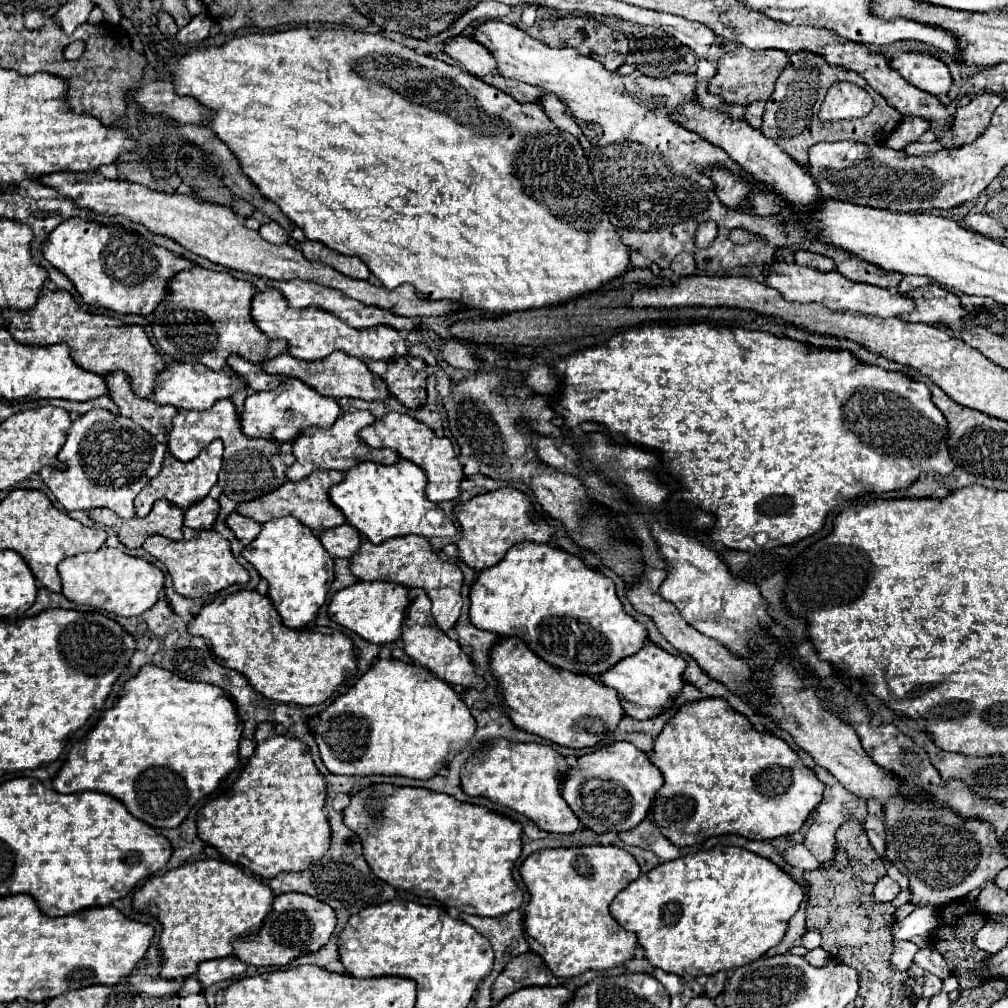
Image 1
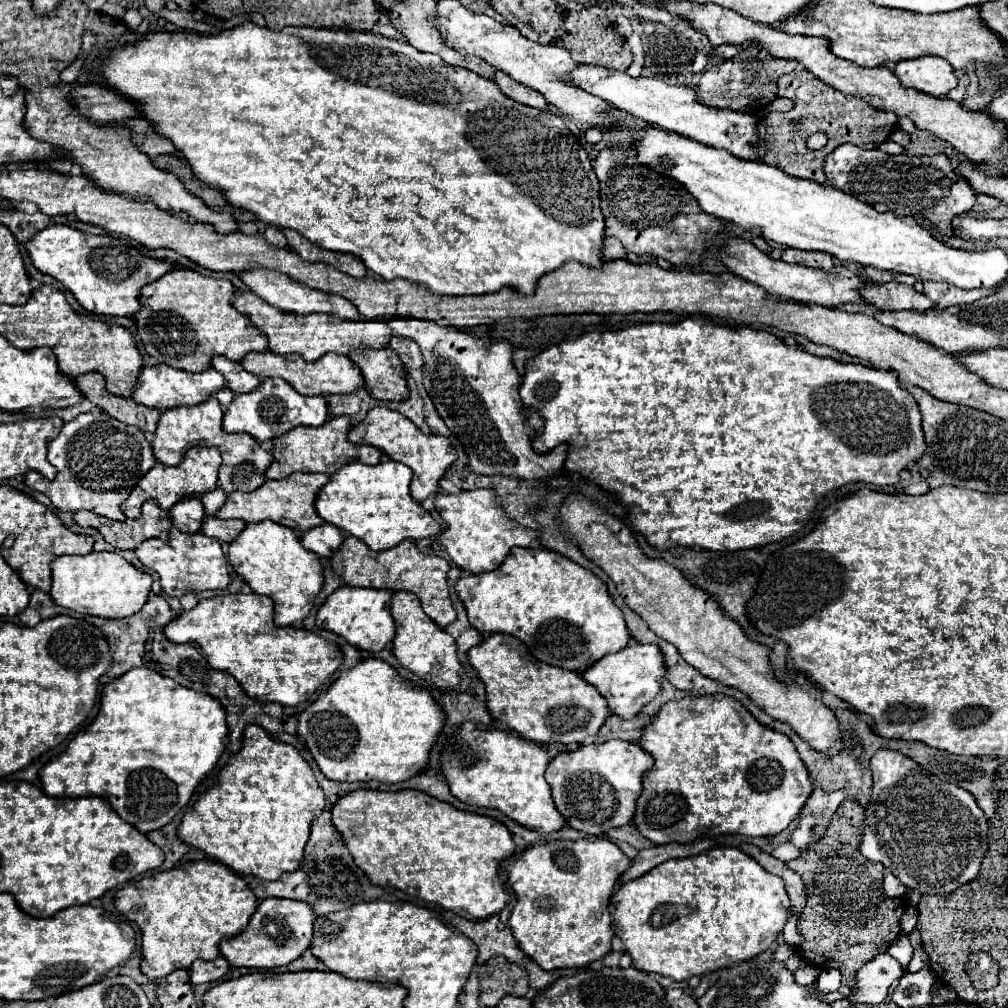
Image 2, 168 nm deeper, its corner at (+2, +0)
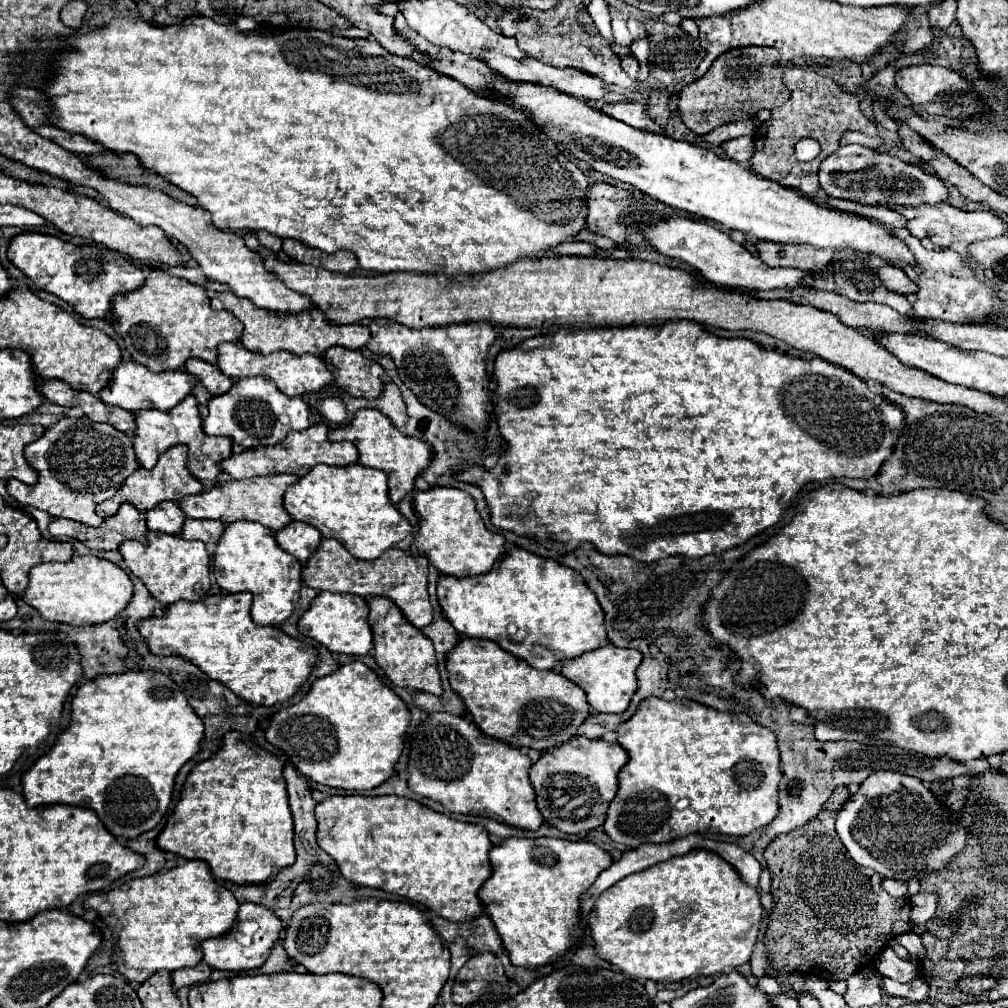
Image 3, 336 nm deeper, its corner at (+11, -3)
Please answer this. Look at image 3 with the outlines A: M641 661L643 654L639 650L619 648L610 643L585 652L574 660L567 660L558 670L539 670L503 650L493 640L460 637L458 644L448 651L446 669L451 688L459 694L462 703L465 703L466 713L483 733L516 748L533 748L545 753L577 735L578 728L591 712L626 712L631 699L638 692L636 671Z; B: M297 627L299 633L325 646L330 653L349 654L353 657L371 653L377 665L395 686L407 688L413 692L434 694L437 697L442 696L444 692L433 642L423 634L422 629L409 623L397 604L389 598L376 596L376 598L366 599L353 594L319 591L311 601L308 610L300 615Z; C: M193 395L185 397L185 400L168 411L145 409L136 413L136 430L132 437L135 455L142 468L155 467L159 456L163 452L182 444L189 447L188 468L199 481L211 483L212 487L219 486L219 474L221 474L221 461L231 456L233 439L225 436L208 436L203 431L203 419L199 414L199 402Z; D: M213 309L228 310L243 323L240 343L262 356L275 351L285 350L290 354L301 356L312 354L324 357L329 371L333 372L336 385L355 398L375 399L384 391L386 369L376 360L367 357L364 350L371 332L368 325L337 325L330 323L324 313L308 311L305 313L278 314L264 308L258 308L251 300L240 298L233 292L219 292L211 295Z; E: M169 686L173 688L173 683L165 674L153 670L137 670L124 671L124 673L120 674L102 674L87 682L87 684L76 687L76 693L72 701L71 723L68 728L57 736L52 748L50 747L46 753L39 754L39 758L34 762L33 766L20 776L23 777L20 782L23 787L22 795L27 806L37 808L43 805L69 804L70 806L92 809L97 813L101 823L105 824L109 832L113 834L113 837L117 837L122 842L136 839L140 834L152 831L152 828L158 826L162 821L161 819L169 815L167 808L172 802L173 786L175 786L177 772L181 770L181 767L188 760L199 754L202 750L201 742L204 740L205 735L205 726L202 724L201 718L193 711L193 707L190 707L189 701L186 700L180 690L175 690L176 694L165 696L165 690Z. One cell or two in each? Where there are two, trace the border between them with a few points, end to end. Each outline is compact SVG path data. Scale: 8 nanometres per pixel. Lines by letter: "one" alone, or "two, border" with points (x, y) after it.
A: two, border (557, 671), (560, 671), (584, 692), (591, 711)
B: two, border (368, 599), (367, 621), (372, 632), (373, 643), (371, 653)
C: one
D: two, border (363, 350), (337, 344), (333, 345), (324, 356)
E: one

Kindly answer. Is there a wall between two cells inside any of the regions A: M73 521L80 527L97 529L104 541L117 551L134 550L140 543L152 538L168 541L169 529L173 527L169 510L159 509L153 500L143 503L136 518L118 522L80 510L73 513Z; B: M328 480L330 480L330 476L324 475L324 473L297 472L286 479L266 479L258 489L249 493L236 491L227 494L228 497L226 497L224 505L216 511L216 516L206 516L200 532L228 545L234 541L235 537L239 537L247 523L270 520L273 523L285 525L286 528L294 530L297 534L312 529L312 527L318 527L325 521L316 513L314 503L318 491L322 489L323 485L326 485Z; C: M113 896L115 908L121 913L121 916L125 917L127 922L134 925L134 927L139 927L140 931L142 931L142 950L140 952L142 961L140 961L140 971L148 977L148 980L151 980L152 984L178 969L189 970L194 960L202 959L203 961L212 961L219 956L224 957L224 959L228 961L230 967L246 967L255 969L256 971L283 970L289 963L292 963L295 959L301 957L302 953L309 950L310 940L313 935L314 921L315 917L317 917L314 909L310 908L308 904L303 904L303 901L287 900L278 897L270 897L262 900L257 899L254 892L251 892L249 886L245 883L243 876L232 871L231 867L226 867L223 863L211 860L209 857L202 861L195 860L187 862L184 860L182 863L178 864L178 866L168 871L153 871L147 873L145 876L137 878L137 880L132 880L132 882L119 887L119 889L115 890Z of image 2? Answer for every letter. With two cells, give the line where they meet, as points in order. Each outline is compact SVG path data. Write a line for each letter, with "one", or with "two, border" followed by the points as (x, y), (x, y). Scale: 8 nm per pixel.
A: one
B: two, border (215, 516), (219, 518), (237, 518), (246, 523)
C: two, border (259, 900), (257, 907), (241, 931), (232, 936), (224, 937), (217, 943), (220, 955)

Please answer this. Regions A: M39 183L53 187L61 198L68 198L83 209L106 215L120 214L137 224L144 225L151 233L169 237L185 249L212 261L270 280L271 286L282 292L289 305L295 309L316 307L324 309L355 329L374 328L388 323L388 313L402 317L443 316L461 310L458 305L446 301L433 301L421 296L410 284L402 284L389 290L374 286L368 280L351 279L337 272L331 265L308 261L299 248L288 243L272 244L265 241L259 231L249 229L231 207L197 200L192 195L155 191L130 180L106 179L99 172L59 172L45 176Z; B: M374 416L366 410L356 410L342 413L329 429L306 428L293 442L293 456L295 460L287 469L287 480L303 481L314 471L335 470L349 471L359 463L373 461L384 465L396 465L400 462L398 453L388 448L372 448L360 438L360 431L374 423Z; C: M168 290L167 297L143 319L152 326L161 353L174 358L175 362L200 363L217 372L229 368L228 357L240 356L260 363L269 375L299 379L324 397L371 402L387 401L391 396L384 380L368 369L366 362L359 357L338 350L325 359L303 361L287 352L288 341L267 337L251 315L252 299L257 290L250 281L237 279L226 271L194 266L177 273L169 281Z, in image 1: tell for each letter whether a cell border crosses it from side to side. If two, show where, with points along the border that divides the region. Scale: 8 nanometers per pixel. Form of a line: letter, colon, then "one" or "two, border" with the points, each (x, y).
A: two, border (270, 281), (300, 278), (317, 282), (336, 288), (352, 299), (384, 310)
B: one
C: two, border (287, 352), (273, 357), (260, 363)

